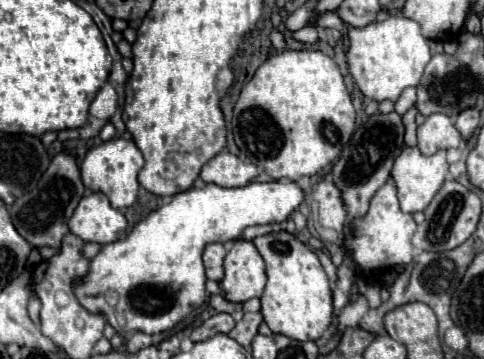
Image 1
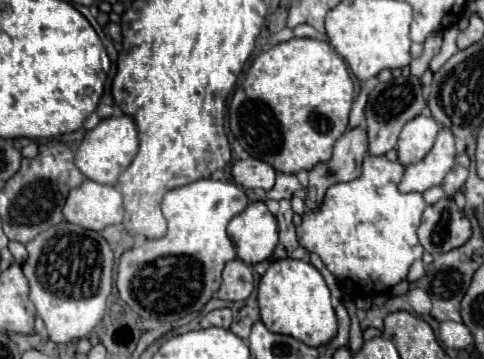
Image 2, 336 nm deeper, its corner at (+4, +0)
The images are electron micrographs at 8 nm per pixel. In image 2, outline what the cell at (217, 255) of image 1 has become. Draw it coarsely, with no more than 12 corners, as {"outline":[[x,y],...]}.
{"outline":[[224,266],[220,300],[246,300],[254,288],[250,266]]}

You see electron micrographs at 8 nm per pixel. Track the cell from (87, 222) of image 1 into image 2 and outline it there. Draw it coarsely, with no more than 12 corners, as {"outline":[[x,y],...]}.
{"outline":[[84,180],[62,212],[68,222],[102,232],[122,224],[122,194]]}

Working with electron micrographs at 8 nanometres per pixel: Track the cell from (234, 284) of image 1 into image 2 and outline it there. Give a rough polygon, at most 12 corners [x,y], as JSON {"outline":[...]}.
{"outline":[[264,202],[228,224],[236,256],[248,266],[268,260],[278,224]]}

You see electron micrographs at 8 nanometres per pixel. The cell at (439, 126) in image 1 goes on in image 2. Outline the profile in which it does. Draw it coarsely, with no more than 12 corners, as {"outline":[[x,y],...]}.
{"outline":[[428,116],[410,120],[398,138],[400,164],[420,162],[440,132]]}

